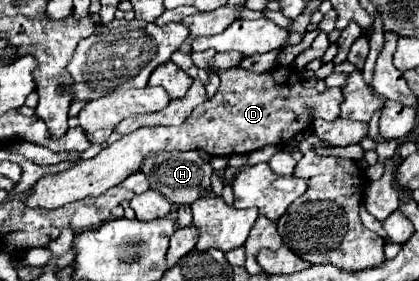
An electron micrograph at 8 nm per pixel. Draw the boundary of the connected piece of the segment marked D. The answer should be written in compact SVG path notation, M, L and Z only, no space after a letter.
M276 66L266 74L254 74L242 68L230 68L220 72L218 92L200 104L182 126L138 128L122 140L106 146L98 156L90 160L78 160L72 168L42 176L30 190L26 204L30 208L54 210L68 202L82 200L86 196L100 196L108 188L118 186L124 178L140 170L144 156L158 150L204 150L210 156L250 154L268 144L284 144L298 132L304 132L316 118L336 120L340 114L342 92L340 88L328 88L318 94L316 88L306 88L296 78L296 70L288 66Z

